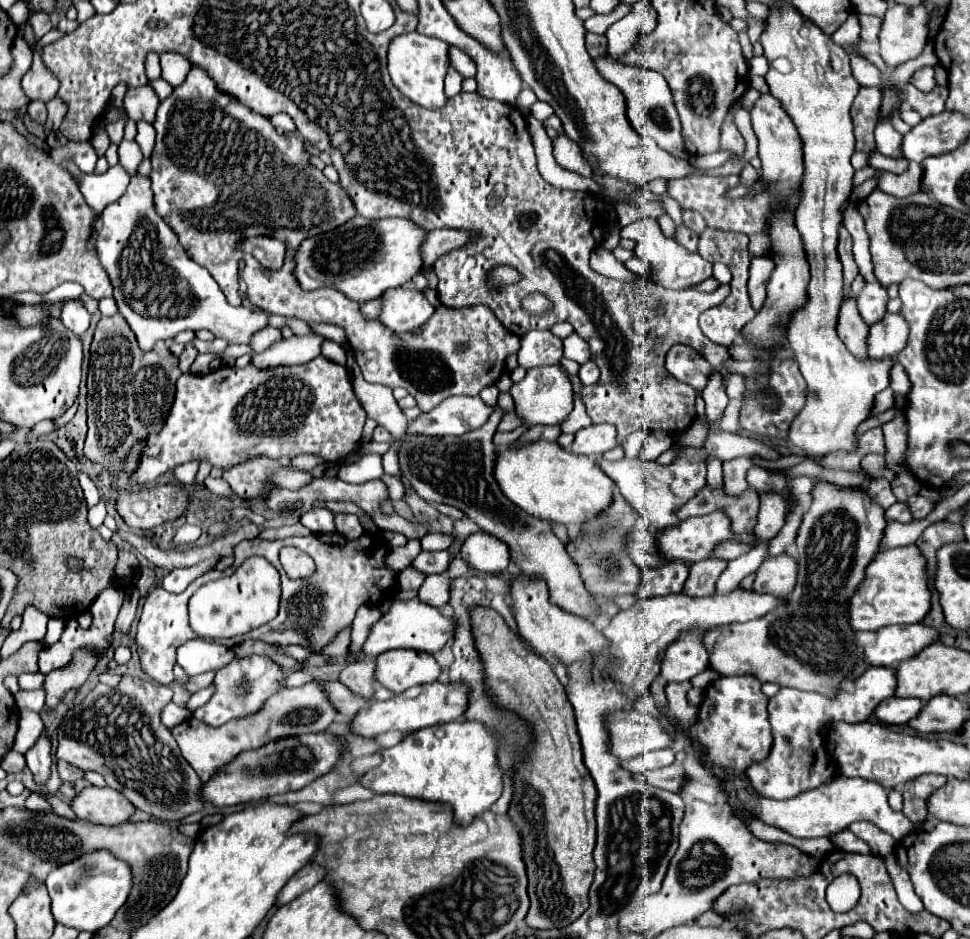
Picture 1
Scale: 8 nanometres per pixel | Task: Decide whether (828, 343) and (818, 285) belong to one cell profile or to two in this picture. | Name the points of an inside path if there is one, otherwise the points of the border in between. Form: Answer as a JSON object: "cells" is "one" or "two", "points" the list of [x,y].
{"cells":"one","points":[[814,338]]}

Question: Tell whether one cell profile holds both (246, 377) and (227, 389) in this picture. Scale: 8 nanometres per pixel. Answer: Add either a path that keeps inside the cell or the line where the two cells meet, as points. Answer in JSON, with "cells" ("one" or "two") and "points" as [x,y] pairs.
{"cells":"one","points":[[243,386]]}

